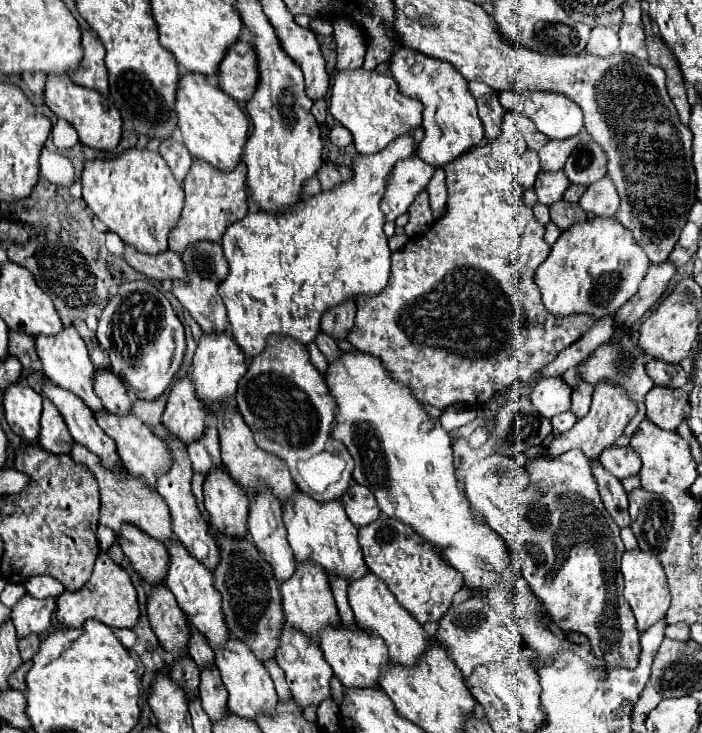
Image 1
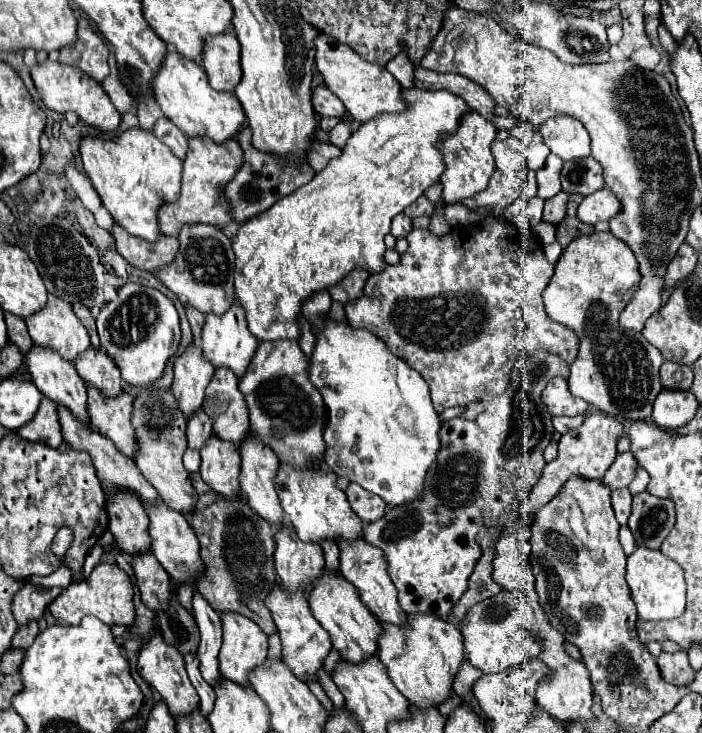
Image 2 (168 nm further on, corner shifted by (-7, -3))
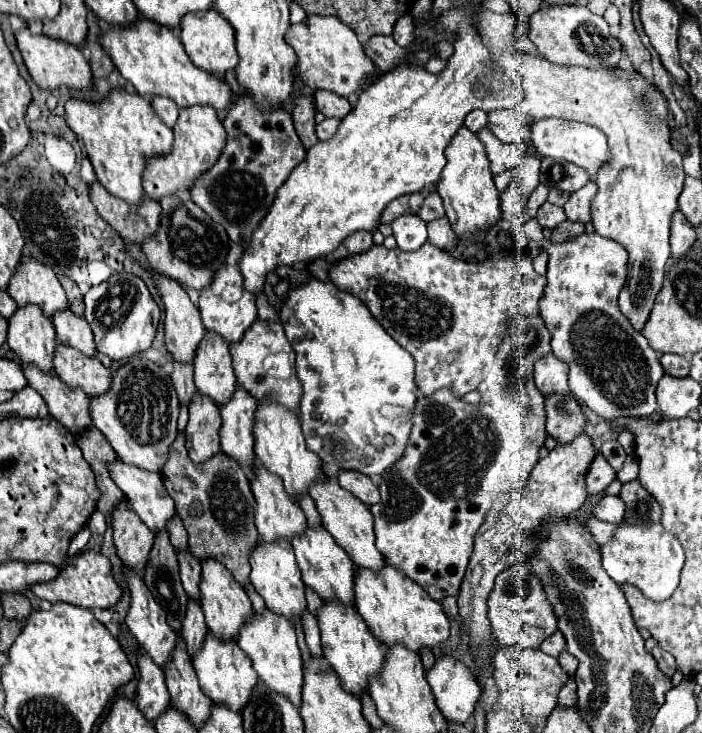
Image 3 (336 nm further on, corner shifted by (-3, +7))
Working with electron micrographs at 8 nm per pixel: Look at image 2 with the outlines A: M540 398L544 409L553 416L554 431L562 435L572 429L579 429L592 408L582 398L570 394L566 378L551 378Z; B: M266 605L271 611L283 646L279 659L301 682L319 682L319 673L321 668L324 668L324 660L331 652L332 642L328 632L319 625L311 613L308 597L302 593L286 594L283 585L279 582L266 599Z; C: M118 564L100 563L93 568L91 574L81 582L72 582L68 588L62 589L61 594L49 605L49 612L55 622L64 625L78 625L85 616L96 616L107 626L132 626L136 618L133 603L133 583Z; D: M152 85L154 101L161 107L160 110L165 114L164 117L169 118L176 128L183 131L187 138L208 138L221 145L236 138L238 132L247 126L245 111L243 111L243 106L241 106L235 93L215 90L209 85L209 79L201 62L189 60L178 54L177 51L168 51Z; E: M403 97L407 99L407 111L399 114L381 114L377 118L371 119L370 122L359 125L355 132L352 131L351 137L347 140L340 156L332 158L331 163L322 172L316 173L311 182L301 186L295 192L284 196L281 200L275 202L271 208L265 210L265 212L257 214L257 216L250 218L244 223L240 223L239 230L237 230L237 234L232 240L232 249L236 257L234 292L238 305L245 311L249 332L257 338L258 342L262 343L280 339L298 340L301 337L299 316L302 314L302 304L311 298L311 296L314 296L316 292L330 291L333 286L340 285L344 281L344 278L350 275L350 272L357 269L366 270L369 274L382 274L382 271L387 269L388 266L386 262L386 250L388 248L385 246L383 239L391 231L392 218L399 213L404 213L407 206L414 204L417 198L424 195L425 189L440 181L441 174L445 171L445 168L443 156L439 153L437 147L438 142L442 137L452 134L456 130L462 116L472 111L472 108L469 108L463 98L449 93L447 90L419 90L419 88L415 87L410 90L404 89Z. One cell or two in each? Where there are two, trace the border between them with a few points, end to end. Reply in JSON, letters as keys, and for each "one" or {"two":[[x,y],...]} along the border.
{"A":{"two":[[585,415],[578,413],[571,416],[560,415],[553,417]]},"B":"one","C":"one","D":"one","E":"one"}

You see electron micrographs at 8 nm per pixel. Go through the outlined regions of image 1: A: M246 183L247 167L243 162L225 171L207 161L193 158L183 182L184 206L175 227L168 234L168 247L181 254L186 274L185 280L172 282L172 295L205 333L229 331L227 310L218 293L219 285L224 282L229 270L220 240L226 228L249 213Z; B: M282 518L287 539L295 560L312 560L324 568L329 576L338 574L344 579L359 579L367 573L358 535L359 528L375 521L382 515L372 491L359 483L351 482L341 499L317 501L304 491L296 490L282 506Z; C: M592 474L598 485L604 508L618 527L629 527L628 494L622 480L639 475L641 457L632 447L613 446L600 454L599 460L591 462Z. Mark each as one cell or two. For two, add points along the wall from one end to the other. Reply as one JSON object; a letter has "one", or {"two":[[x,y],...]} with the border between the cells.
{"A":{"two":[[219,242],[205,239],[197,240],[189,244],[182,251],[182,254]]},"B":{"two":[[341,499],[347,517],[358,528]]},"C":{"two":[[599,460],[600,465],[620,481]]}}

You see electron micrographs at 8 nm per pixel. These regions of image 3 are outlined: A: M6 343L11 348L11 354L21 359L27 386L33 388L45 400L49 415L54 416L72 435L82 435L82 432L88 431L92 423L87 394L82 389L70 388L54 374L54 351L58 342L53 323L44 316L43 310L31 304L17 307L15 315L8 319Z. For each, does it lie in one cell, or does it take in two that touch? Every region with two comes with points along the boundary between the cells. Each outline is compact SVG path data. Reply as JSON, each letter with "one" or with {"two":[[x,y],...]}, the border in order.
{"A":{"two":[[23,365],[34,363],[41,370],[53,373]]}}

